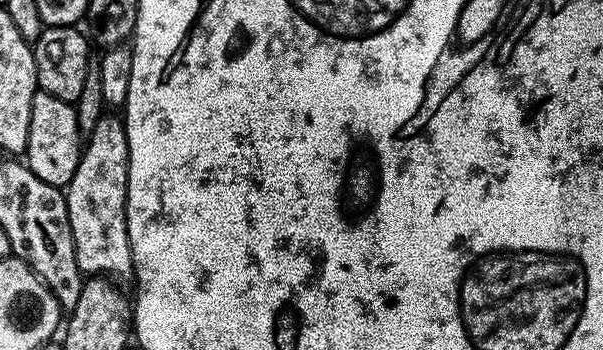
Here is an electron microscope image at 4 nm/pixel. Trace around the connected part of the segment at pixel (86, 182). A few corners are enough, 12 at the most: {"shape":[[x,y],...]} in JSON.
{"shape":[[103,114],[64,194],[83,276],[134,274],[125,122]]}

